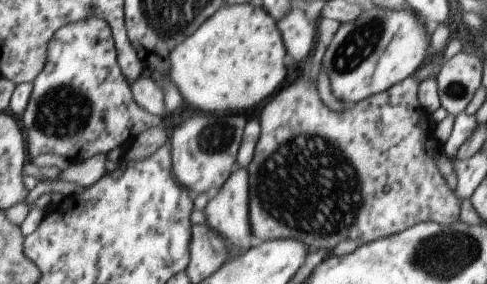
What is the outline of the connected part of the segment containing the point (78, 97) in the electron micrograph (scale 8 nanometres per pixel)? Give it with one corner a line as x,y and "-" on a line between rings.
95,16
70,23
57,31
53,41
49,43
47,65
34,81
29,107
20,120
25,129
29,158
57,153
71,162
81,163
99,153
109,153
115,148
128,146
148,129
164,123
162,116
149,113
149,110
143,109
135,101
132,82
125,77
118,60
112,27
105,19

